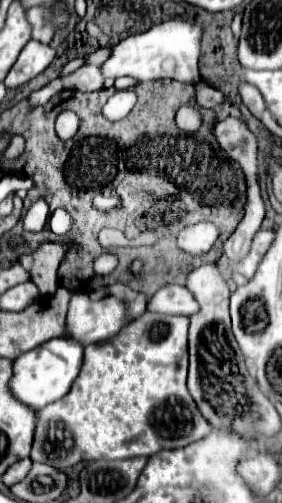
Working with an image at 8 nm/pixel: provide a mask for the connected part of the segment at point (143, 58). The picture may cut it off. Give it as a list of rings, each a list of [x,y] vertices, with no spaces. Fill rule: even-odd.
[[[171,19],[153,25],[145,33],[135,33],[121,39],[117,45],[111,47],[111,55],[99,67],[105,79],[117,77],[133,77],[137,81],[151,81],[151,79],[175,79],[181,83],[195,85],[201,81],[197,61],[201,53],[201,25],[189,23],[181,19]]]

